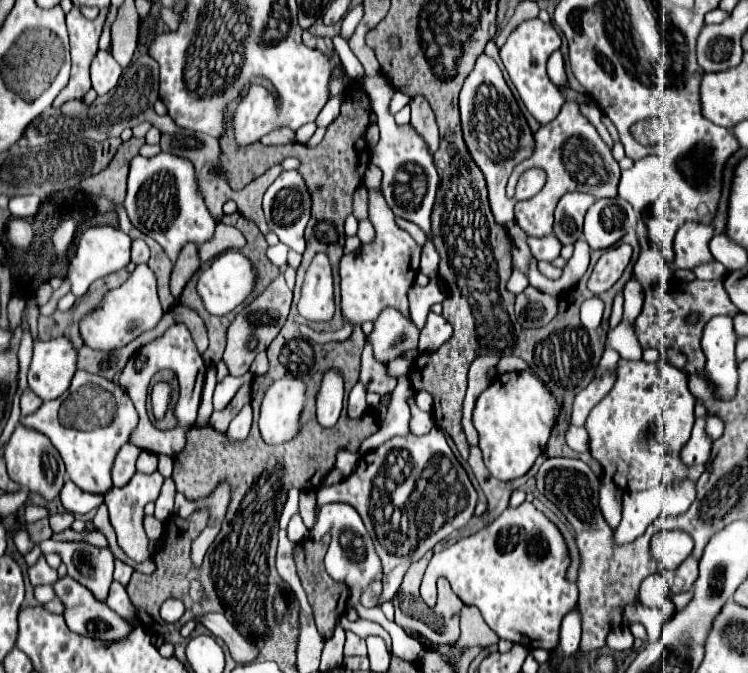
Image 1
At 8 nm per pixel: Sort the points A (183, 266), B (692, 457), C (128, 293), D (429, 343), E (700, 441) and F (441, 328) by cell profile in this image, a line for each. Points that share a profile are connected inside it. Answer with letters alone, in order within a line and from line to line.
A
B E
C
D F

